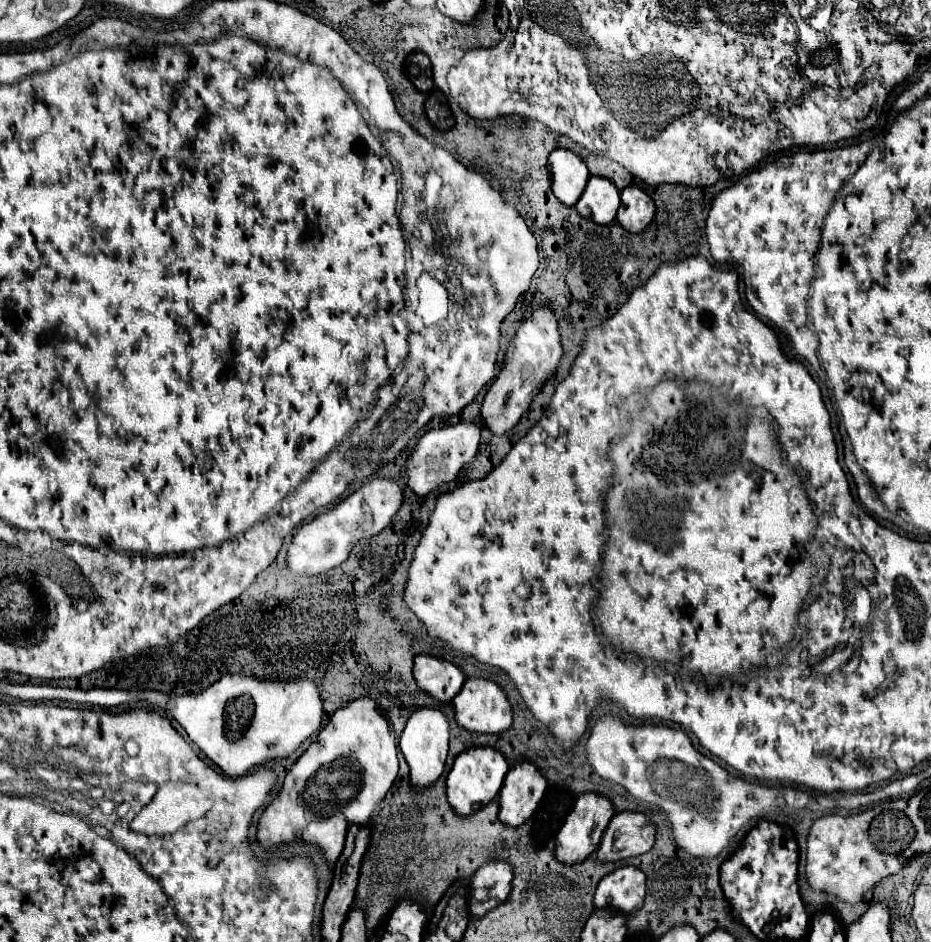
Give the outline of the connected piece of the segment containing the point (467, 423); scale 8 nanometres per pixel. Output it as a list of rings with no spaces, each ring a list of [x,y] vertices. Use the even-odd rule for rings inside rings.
[[[461,420],[451,426],[441,426],[429,430],[417,444],[415,452],[407,458],[407,466],[403,472],[405,486],[409,486],[415,494],[429,494],[431,490],[439,488],[441,484],[447,484],[457,478],[459,470],[469,464],[477,452],[481,438],[481,424],[475,420]]]

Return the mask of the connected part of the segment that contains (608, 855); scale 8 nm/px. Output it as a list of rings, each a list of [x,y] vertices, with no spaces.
[[[631,810],[617,812],[603,832],[597,856],[601,862],[615,862],[645,854],[653,848],[655,834],[657,824],[647,814]]]

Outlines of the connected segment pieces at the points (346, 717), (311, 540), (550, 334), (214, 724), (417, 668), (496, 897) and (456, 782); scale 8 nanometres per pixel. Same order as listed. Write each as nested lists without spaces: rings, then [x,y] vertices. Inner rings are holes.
[[[357,698],[331,716],[315,742],[293,764],[285,776],[283,790],[259,818],[257,840],[267,846],[303,838],[319,844],[325,858],[335,862],[343,852],[347,826],[367,824],[371,820],[373,810],[393,786],[397,770],[399,760],[393,724],[373,698]],[[335,774],[345,782],[345,792],[335,792]]]
[[[373,478],[363,484],[335,508],[319,514],[315,520],[303,524],[293,536],[293,544],[289,546],[289,570],[295,574],[323,574],[331,568],[341,565],[347,560],[351,548],[361,542],[377,536],[385,526],[389,526],[391,518],[403,504],[403,484],[389,478]]]
[[[547,306],[539,308],[529,318],[525,318],[523,324],[519,326],[515,338],[507,346],[503,368],[497,380],[493,382],[493,386],[489,388],[489,392],[485,394],[481,406],[481,418],[493,434],[501,436],[519,422],[519,418],[527,412],[531,400],[539,394],[543,384],[555,374],[561,356],[563,356],[563,348],[561,348],[557,318],[551,308]]]
[[[225,674],[199,694],[173,696],[173,718],[185,728],[191,742],[199,746],[199,750],[229,776],[243,776],[251,766],[293,754],[301,742],[305,742],[315,730],[321,728],[323,714],[325,712],[319,688],[309,678],[277,682],[257,680],[255,676],[247,674]]]
[[[429,654],[415,656],[413,676],[421,690],[429,692],[441,702],[451,702],[467,680],[463,670],[459,670],[453,662]]]
[[[507,860],[485,862],[469,884],[469,910],[473,918],[499,906],[511,890],[513,866]]]
[[[475,746],[461,752],[455,758],[455,764],[447,776],[447,798],[451,806],[455,806],[457,814],[471,814],[483,808],[491,798],[495,798],[503,786],[507,770],[509,770],[509,762],[497,748]]]

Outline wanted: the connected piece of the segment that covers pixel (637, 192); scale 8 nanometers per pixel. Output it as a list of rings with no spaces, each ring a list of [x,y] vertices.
[[[627,186],[621,192],[621,206],[617,212],[617,222],[629,232],[639,232],[651,222],[655,214],[655,202],[637,186]]]

